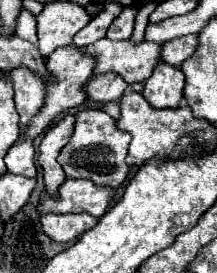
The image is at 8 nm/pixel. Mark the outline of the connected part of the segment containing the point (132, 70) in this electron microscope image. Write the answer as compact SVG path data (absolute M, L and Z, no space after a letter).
M104 37L88 45L86 51L98 59L96 73L116 71L124 75L126 83L146 81L152 75L154 67L162 63L160 43L152 43L152 41L132 43L132 39L112 41Z

